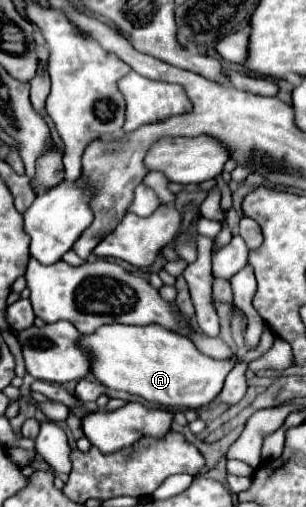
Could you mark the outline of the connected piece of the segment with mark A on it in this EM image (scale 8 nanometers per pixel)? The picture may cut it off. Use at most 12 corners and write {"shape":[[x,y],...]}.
{"shape":[[159,324],[81,336],[103,386],[161,406],[201,408],[237,362],[201,354]]}

